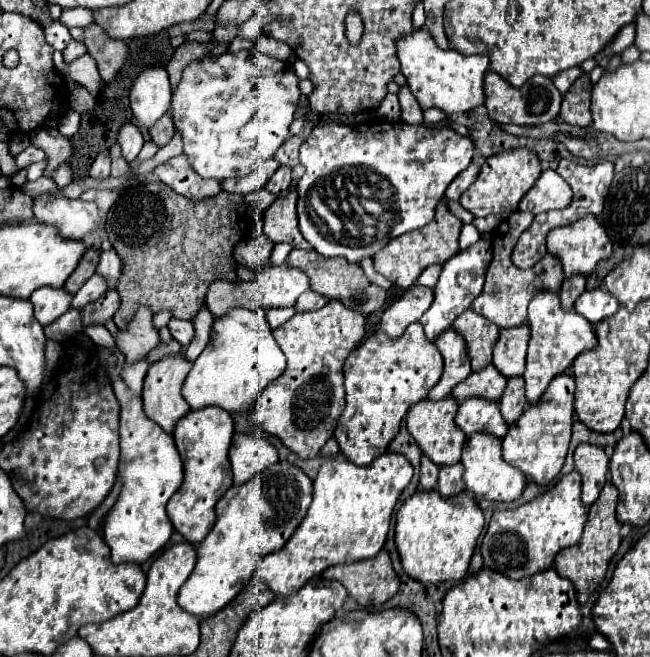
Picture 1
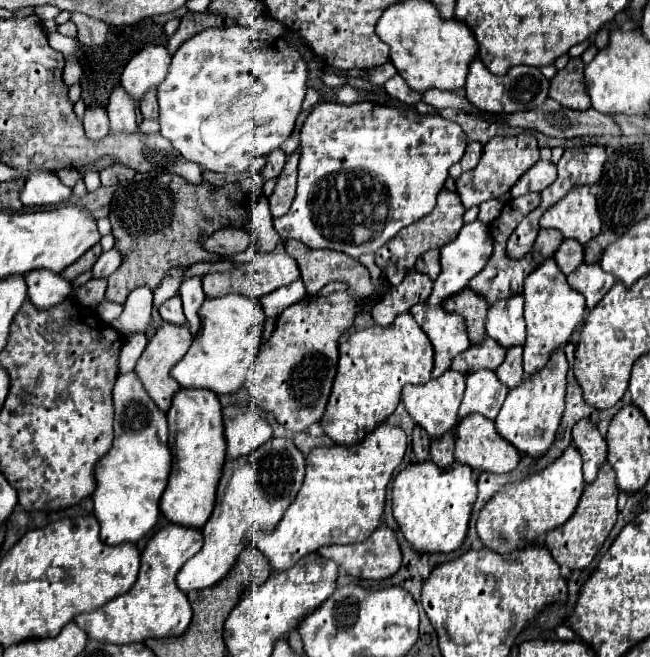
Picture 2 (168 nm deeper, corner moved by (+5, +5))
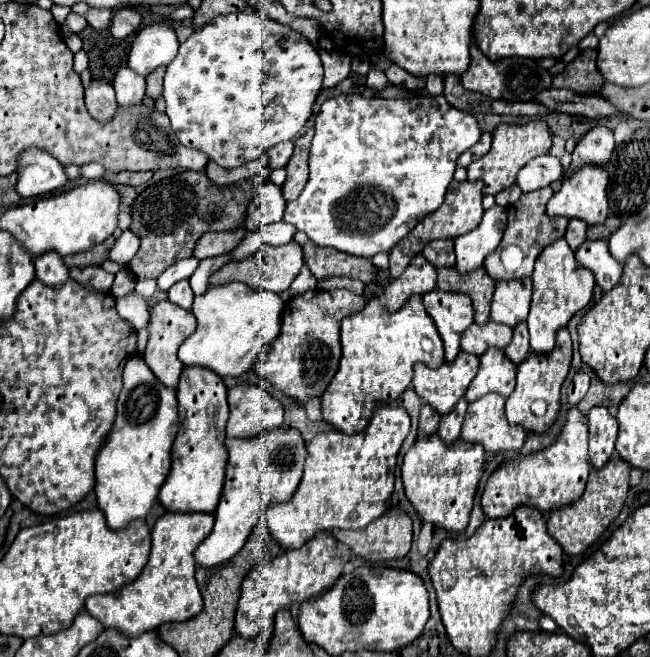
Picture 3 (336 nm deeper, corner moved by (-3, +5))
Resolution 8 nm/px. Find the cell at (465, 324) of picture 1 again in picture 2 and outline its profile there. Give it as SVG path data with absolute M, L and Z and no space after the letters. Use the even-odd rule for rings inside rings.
M468 288L466 292L460 292L458 296L450 296L450 300L442 304L442 308L446 308L446 312L458 312L464 316L472 344L478 344L484 340L486 336L484 320L486 320L488 304L486 300L482 300L482 296L476 296L476 292Z

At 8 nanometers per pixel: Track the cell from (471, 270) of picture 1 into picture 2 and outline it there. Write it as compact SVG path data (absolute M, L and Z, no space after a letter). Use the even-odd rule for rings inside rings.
M474 220L470 224L464 224L460 234L450 242L450 244L444 244L442 250L440 250L440 262L442 262L442 272L440 276L436 278L434 282L434 290L430 294L430 300L428 304L432 306L438 306L442 304L442 300L446 300L448 296L464 290L468 286L468 280L472 276L476 276L488 262L490 254L492 254L492 236L490 236L490 230L488 230L488 224L480 222L480 220Z

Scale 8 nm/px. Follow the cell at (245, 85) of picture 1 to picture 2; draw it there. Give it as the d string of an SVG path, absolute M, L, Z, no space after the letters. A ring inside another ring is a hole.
M250 26L206 28L192 36L172 56L170 68L158 86L160 134L190 162L212 172L244 172L256 156L266 156L292 134L306 96L308 68L300 52L284 38L254 32Z

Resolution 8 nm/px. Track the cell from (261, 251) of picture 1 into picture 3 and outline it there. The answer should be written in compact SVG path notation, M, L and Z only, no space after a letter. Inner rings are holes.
M238 228L238 230L226 230L226 232L206 232L196 248L194 248L194 256L196 258L214 258L214 256L222 256L226 252L232 252L246 236L246 228Z

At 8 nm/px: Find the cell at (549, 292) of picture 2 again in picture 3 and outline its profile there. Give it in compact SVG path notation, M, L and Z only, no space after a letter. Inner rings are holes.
M556 240L554 244L546 246L534 264L532 274L532 306L528 314L528 330L530 330L530 346L532 352L538 356L548 356L554 350L556 334L560 328L566 328L572 316L578 310L584 310L594 294L594 276L584 268L578 268L574 260L574 252L566 244L566 240Z

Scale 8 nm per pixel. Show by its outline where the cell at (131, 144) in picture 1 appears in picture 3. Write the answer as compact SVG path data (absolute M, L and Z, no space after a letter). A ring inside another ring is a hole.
M120 68L114 76L114 90L118 106L136 106L142 104L142 98L146 96L146 80L136 72L130 72L130 68Z

